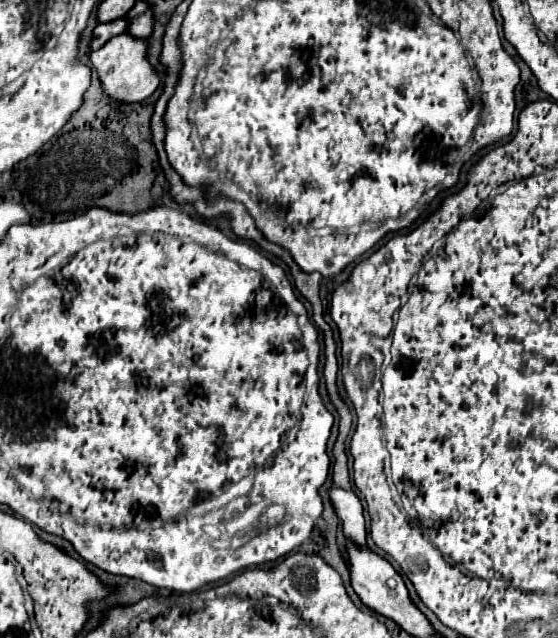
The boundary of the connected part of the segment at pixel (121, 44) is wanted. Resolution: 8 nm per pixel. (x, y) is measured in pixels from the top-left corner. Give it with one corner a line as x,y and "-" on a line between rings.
123,33
109,39
101,49
89,55
89,63
97,71
105,97
117,103
139,103
155,93
155,89
159,87
159,75
147,63
145,49
147,49
147,41
133,39
131,35

